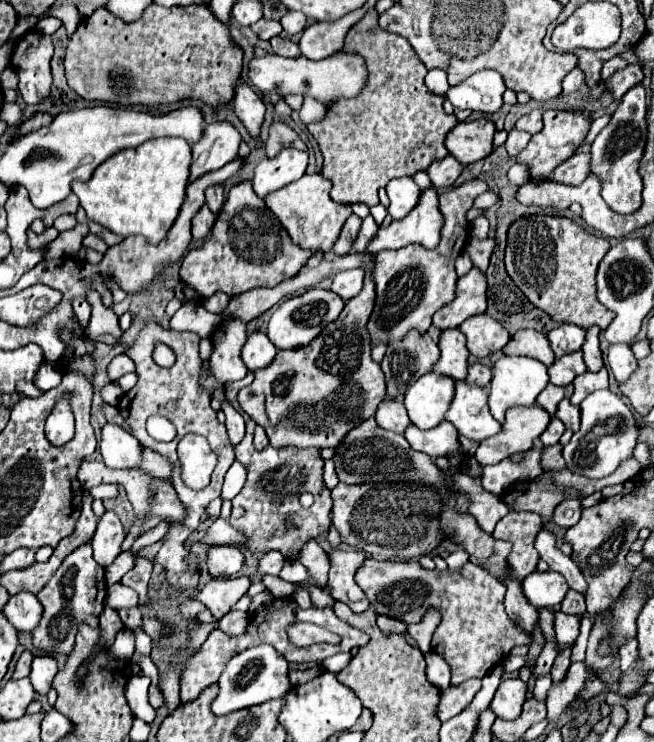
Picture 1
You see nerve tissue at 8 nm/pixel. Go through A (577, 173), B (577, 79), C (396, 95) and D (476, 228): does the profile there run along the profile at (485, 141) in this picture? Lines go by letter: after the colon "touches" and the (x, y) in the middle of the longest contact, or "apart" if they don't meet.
A: apart
B: apart
C: touches (445, 138)
D: apart

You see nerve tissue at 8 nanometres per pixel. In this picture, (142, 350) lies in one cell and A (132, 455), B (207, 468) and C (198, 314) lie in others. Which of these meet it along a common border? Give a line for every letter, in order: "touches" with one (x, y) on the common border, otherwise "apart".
A: touches (136, 438)
B: touches (180, 466)
C: touches (185, 331)

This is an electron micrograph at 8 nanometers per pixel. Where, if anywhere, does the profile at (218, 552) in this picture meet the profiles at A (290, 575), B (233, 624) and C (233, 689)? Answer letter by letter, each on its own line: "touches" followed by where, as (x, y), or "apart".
A: apart
B: apart
C: apart

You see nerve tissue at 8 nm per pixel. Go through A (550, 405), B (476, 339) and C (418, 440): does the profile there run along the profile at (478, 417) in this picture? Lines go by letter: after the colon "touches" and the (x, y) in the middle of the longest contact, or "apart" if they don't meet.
A: apart
B: apart
C: touches (454, 427)

